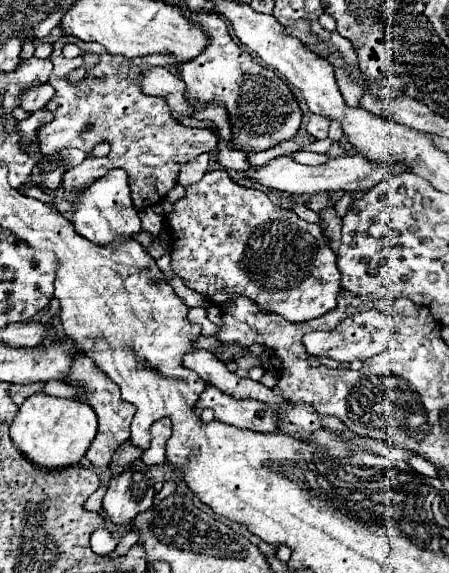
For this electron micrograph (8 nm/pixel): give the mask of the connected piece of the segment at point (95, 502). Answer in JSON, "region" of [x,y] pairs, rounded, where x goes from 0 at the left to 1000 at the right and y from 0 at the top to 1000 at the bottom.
{"region":[[[223,845],[223,852],[192,873],[187,887],[192,887],[192,890],[227,890],[227,866],[232,866],[232,862],[236,862],[236,848]]]}

